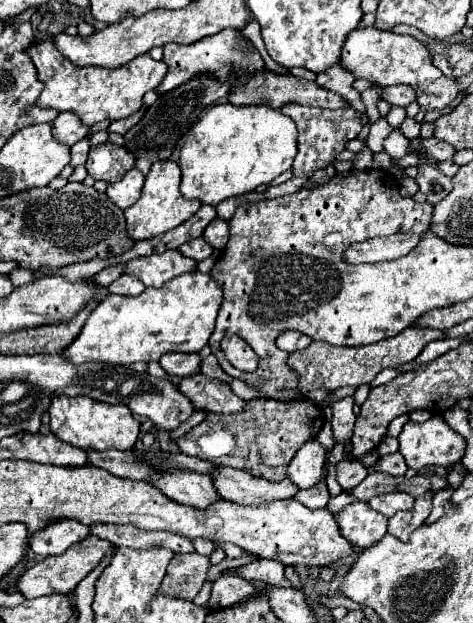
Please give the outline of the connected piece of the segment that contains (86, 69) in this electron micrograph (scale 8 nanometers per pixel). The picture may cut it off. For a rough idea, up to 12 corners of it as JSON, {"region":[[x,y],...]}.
{"region":[[48,36],[26,54],[40,106],[86,126],[138,112],[166,64],[76,66]]}

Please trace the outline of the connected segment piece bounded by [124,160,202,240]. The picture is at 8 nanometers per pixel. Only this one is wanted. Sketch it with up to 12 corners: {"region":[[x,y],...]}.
{"region":[[150,168],[124,210],[132,240],[164,234],[202,206],[180,194],[180,168]]}

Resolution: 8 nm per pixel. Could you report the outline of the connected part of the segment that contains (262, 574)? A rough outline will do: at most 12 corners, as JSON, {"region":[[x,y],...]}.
{"region":[[260,564],[236,568],[248,580],[292,588],[284,576],[284,564]]}

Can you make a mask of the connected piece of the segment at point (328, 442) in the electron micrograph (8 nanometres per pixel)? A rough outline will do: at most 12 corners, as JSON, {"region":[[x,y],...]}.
{"region":[[324,422],[316,440],[328,446],[328,454],[334,448],[330,422]]}

